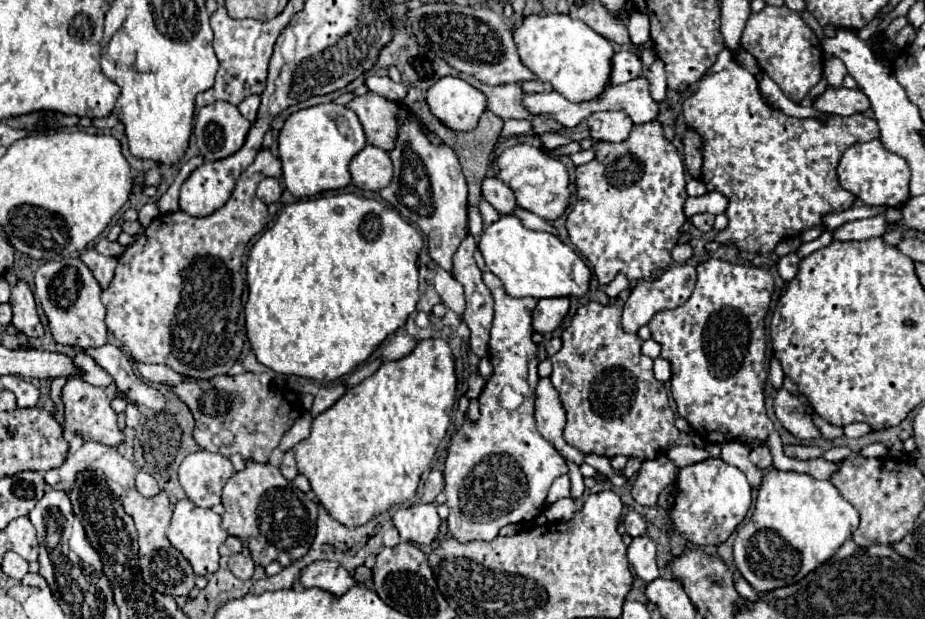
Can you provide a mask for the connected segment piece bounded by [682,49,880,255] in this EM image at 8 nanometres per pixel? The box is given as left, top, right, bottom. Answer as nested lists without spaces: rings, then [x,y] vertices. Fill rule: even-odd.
[[[724,49],[716,63],[698,81],[698,89],[682,105],[686,125],[702,139],[702,181],[708,191],[718,191],[728,197],[728,227],[714,237],[724,245],[734,245],[748,253],[769,255],[776,245],[788,237],[800,237],[800,233],[822,225],[822,217],[828,213],[842,213],[856,201],[852,193],[840,187],[836,167],[842,153],[854,145],[872,141],[880,135],[876,119],[866,113],[854,113],[850,117],[830,115],[826,119],[788,117],[780,109],[770,107],[756,85],[756,77],[746,71],[732,57],[730,49]]]

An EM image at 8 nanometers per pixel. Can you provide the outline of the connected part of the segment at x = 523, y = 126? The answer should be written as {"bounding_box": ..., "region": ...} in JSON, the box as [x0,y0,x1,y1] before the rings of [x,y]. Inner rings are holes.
{"bounding_box":[502,119,532,137],"region":[[[508,119],[502,129],[502,137],[512,137],[512,135],[526,135],[532,131],[532,123],[528,119]]]}

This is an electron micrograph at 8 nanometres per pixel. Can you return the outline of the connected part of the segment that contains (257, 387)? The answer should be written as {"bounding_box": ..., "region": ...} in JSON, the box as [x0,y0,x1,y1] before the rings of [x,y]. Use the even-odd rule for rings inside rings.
{"bounding_box":[174,373,302,471],"region":[[[242,373],[236,377],[220,375],[208,381],[186,379],[174,387],[174,393],[190,407],[196,419],[196,443],[206,451],[228,457],[234,465],[234,471],[242,471],[248,459],[268,463],[272,449],[278,447],[282,435],[302,413],[302,401],[296,393],[276,387],[276,395],[268,397],[258,375],[254,373]]]}

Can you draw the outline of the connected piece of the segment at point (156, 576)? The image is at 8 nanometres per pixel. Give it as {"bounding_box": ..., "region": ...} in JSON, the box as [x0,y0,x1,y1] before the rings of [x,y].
{"bounding_box":[122,489,194,597],"region":[[[128,489],[128,495],[122,497],[122,505],[128,515],[132,515],[136,529],[138,529],[138,543],[140,543],[140,569],[144,581],[160,591],[174,597],[186,597],[194,589],[194,571],[190,563],[182,557],[178,549],[174,549],[166,537],[166,529],[172,519],[172,505],[168,501],[168,495],[162,491],[156,497],[142,497],[136,489]]]}

